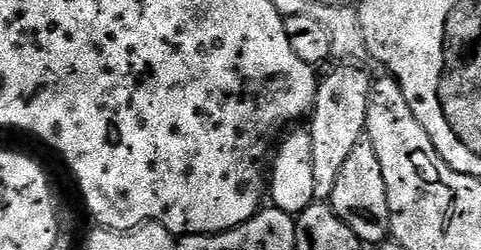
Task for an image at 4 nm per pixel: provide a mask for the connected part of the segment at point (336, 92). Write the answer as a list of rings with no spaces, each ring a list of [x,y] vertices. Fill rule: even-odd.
[[[341,64],[338,70],[320,79],[317,87],[317,99],[311,111],[313,123],[307,126],[311,136],[311,154],[315,167],[314,199],[332,199],[335,192],[335,180],[339,180],[339,172],[347,156],[355,144],[359,144],[365,137],[367,124],[367,108],[369,97],[373,91],[374,79],[357,64]]]

